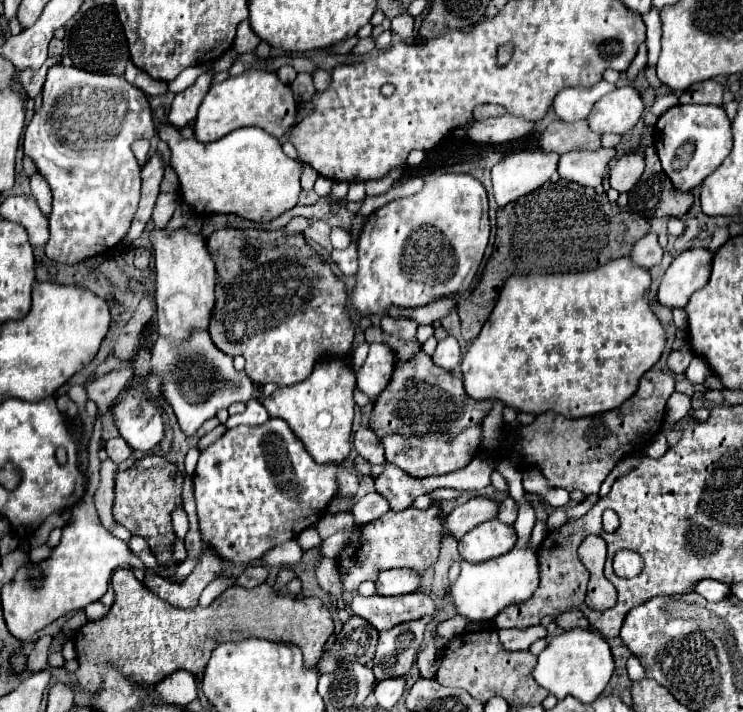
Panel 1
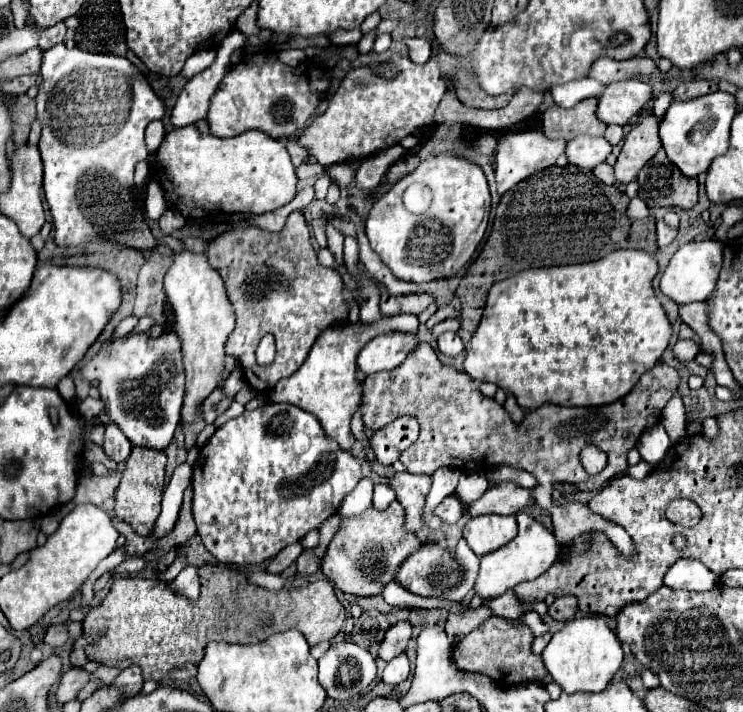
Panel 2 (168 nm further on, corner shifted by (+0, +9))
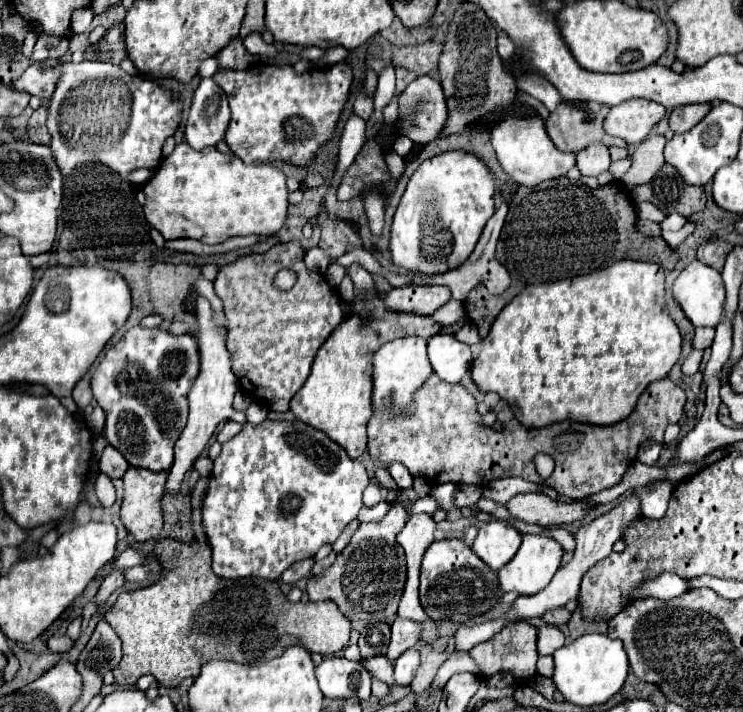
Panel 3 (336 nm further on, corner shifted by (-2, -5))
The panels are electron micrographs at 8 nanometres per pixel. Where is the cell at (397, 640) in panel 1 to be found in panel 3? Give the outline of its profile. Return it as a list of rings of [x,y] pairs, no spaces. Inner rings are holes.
[[[372,657],[366,661],[366,669],[370,673],[374,673],[380,681],[384,681],[386,685],[394,685],[394,677],[392,677],[392,663],[386,657]]]

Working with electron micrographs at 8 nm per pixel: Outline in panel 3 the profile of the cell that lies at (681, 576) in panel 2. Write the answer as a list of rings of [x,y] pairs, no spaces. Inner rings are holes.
[[[666,573],[660,575],[658,579],[652,579],[650,583],[646,583],[636,597],[654,597],[654,599],[676,599],[680,595],[684,595],[684,591],[690,591],[690,583],[680,579],[678,575]]]

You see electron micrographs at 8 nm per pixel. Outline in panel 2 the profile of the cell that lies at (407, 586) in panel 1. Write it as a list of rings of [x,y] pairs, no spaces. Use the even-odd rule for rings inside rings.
[[[422,543],[422,547],[402,563],[396,573],[396,581],[420,597],[442,597],[448,589],[460,585],[462,569],[450,549],[440,543]]]

